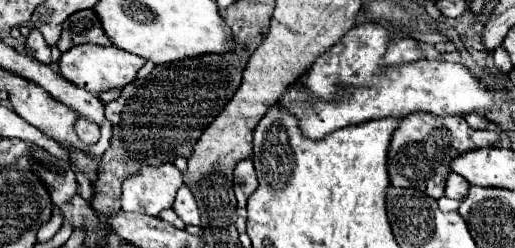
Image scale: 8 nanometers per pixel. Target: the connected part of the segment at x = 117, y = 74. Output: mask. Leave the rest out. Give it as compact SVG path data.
M79 44L79 46L73 46L73 48L69 48L67 52L61 54L59 72L71 84L99 94L103 90L123 88L129 82L133 82L143 64L145 64L145 58L135 56L131 52L125 52L125 50L119 50L117 46L107 46L105 48L105 46L95 46L95 44Z

